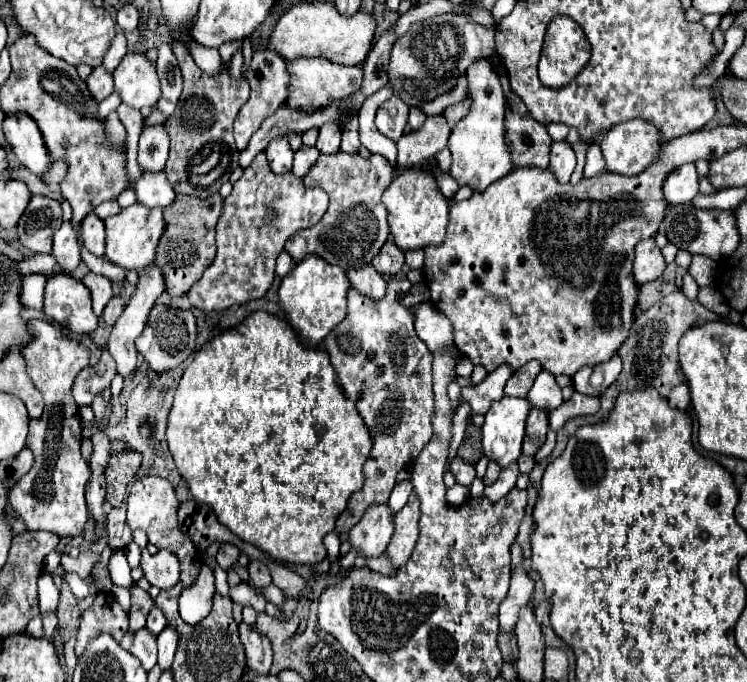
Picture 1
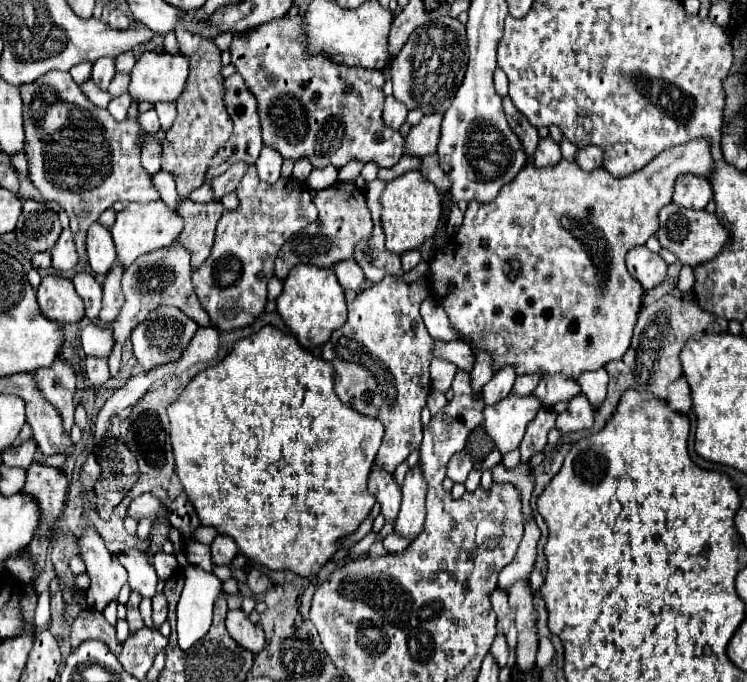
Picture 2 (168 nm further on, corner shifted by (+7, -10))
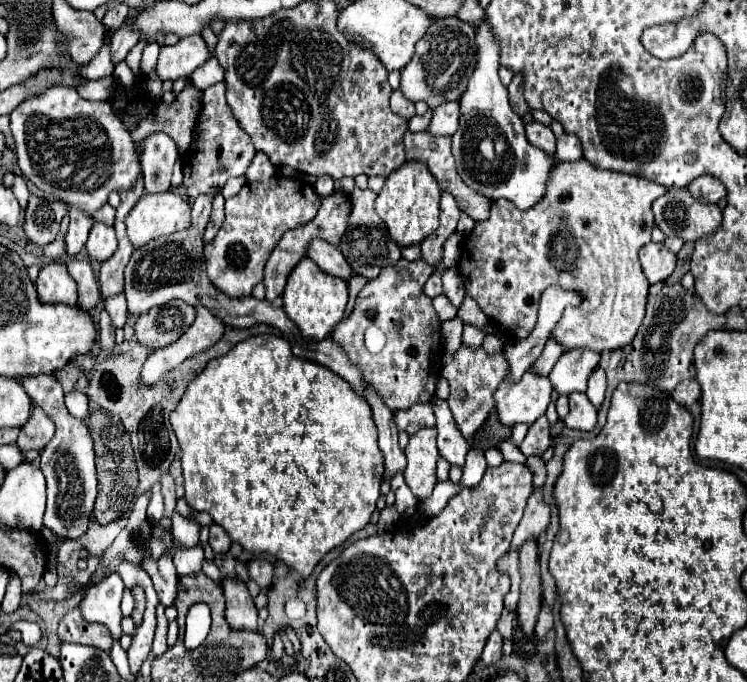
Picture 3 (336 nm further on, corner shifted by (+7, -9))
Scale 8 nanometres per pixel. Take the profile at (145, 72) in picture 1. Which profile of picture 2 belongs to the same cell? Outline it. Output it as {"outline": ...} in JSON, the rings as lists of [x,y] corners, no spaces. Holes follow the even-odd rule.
{"outline":[[[161,50],[145,52],[131,70],[129,96],[137,102],[177,100],[189,76],[189,58]]]}

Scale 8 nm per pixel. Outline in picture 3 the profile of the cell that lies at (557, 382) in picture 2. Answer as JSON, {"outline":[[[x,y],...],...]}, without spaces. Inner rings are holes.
{"outline":[[[585,349],[563,353],[549,373],[549,381],[553,389],[559,395],[571,395],[575,391],[585,391],[589,371],[593,371],[599,365],[599,359],[601,357],[597,353],[589,353]]]}

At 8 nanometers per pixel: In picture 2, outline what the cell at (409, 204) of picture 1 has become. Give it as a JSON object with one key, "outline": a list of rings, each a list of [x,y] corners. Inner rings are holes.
{"outline":[[[419,170],[407,172],[391,180],[381,194],[381,222],[387,236],[387,250],[403,254],[407,250],[419,248],[425,242],[425,238],[433,236],[439,216],[441,216],[441,194],[427,178],[423,178]]]}

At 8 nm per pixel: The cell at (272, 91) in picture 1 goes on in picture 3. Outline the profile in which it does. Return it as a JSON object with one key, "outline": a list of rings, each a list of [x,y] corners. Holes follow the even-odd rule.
{"outline":[[[215,83],[209,89],[203,91],[203,113],[199,117],[199,123],[193,131],[193,143],[191,151],[185,157],[183,167],[183,185],[191,199],[195,199],[201,193],[209,193],[213,187],[223,187],[227,179],[231,177],[243,177],[255,157],[255,147],[249,137],[239,125],[239,121],[233,115],[233,109],[229,109],[229,103],[225,101],[225,83]]]}

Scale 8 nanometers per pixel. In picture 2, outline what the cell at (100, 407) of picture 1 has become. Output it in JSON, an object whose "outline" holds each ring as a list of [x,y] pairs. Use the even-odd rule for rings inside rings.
{"outline":[[[87,356],[85,358],[85,372],[87,372],[87,378],[95,386],[103,386],[103,382],[109,380],[109,364],[107,364],[107,358]]]}

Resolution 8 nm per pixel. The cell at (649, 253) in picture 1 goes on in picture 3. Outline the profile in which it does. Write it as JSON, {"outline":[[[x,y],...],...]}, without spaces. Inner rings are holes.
{"outline":[[[653,241],[641,247],[639,259],[641,259],[641,265],[643,265],[645,277],[649,279],[651,285],[659,283],[659,281],[665,281],[677,265],[675,253],[665,249],[663,243],[653,243]]]}

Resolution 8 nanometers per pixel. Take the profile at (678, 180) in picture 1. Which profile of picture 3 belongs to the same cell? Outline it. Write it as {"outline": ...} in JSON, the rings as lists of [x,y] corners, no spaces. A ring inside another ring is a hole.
{"outline":[[[697,177],[687,185],[687,191],[691,193],[693,199],[701,203],[717,203],[719,199],[725,197],[725,187],[721,181],[715,181],[715,177]]]}

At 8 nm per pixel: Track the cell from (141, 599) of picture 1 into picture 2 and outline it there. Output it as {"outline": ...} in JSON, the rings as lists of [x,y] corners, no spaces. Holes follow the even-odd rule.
{"outline":[[[131,592],[131,598],[127,602],[127,622],[131,632],[137,632],[139,628],[143,628],[143,618],[139,614],[139,602],[141,602],[141,594],[139,592]]]}

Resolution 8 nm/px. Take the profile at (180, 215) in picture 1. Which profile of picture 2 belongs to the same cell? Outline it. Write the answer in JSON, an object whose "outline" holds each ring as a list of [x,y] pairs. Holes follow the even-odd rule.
{"outline":[[[181,200],[177,204],[177,212],[185,220],[185,228],[177,240],[191,250],[191,266],[197,268],[209,258],[215,238],[215,226],[221,218],[223,204],[221,202],[197,204],[189,200]]]}

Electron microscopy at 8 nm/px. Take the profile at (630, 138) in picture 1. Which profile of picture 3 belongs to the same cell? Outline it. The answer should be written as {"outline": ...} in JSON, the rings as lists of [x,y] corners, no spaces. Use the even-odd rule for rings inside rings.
{"outline":[[[565,133],[561,139],[557,139],[557,153],[555,153],[555,157],[559,161],[579,161],[579,159],[583,159],[581,141],[577,141],[577,137]]]}

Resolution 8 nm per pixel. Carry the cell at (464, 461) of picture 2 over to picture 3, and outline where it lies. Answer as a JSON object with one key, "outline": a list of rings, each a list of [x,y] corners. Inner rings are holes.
{"outline":[[[435,399],[435,417],[437,417],[437,447],[439,455],[447,459],[455,467],[465,465],[465,457],[469,453],[469,443],[457,433],[457,425],[449,413],[449,405],[443,399]]]}

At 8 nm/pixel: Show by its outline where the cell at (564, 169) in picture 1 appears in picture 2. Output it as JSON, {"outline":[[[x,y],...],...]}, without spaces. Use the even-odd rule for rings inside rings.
{"outline":[[[547,136],[547,138],[541,138],[539,144],[537,144],[537,150],[533,154],[533,164],[535,166],[549,166],[549,164],[555,164],[561,160],[561,152],[559,152],[559,144]]]}

